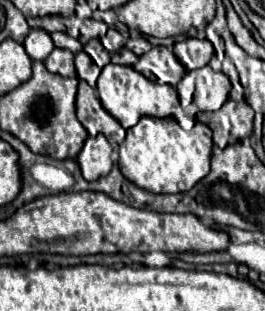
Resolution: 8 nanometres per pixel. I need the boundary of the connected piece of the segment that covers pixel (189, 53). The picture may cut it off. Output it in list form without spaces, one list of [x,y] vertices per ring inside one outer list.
[[[189,37],[175,42],[173,52],[188,71],[209,64],[209,60],[213,58],[213,46],[207,39],[200,40]]]

